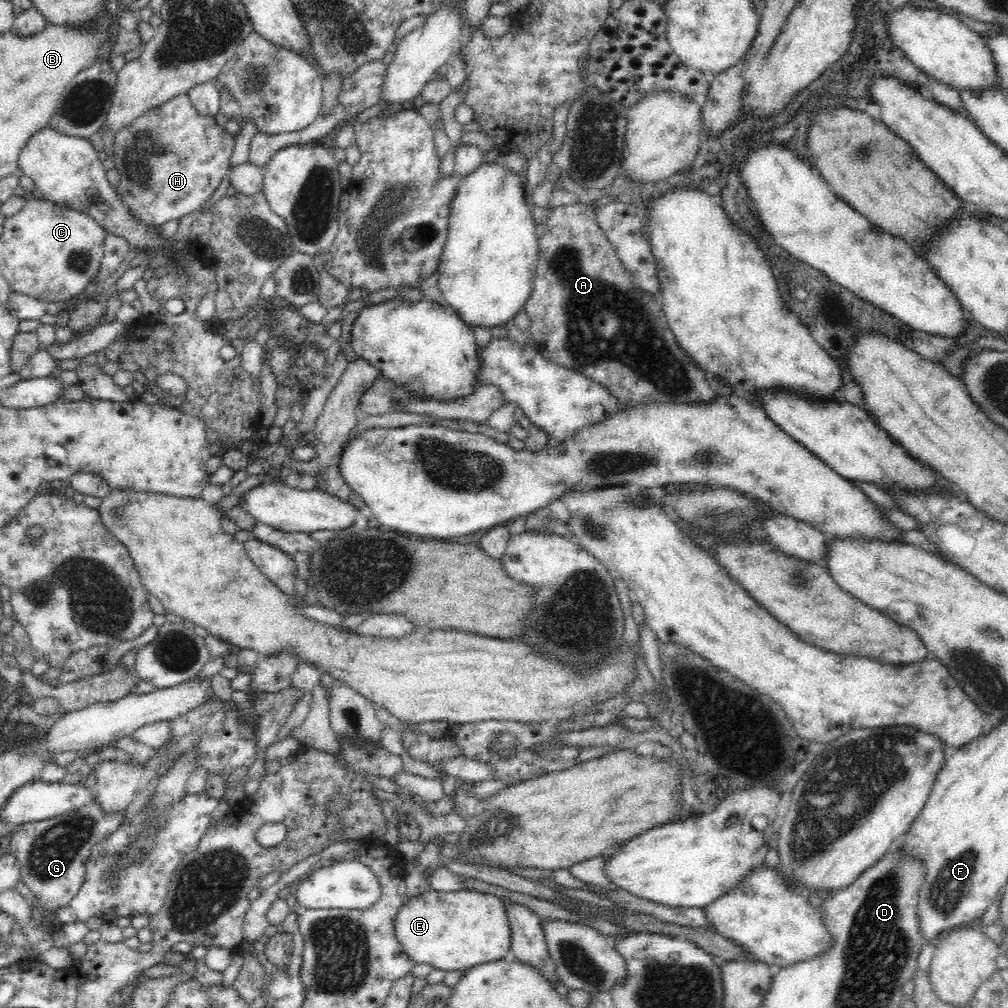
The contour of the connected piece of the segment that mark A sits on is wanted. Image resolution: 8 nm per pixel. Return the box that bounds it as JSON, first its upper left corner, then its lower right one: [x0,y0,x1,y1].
[521,200,716,408]

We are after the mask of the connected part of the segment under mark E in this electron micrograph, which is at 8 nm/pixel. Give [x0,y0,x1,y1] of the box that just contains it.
[394,889,511,971]

